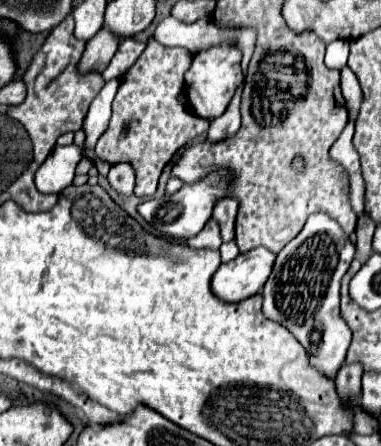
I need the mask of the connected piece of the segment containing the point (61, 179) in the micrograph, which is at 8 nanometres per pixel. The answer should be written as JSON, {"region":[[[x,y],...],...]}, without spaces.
{"region":[[[86,138],[82,146],[76,144],[56,146],[36,172],[36,186],[46,194],[58,194],[62,188],[72,184],[76,164],[84,158],[86,152],[94,150],[94,146],[96,140],[92,138]]]}

